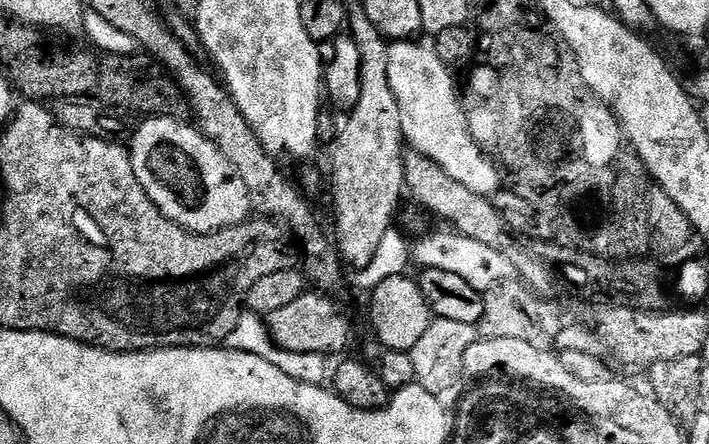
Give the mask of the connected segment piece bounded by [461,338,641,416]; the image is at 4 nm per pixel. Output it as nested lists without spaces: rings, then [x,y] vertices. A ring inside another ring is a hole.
[[[477,338],[466,349],[466,354],[462,355],[463,375],[465,377],[473,376],[476,382],[484,382],[489,378],[499,377],[496,375],[501,372],[504,375],[501,377],[507,378],[509,381],[521,380],[524,386],[531,386],[533,389],[543,390],[545,393],[555,394],[557,397],[565,396],[577,408],[577,413],[583,414],[586,410],[594,410],[599,416],[604,414],[606,408],[610,408],[610,402],[614,402],[614,400],[620,402],[620,400],[628,400],[628,398],[636,400],[637,394],[641,391],[637,385],[627,384],[624,380],[605,378],[598,382],[586,382],[570,374],[562,366],[559,355],[555,351],[553,353],[539,352],[534,345],[532,340],[523,340],[522,338],[490,338],[489,340]]]

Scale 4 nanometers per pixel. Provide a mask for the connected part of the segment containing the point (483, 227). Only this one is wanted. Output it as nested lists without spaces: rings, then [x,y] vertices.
[[[405,151],[403,157],[404,186],[407,195],[412,195],[413,205],[419,206],[429,217],[437,216],[438,219],[445,220],[448,223],[445,225],[451,231],[459,232],[466,238],[474,238],[474,242],[482,242],[491,248],[500,248],[503,245],[506,225],[498,214],[495,203],[489,197],[479,196],[472,190],[466,190],[462,182],[454,182],[450,174],[446,174],[440,166],[426,159],[418,151]]]

